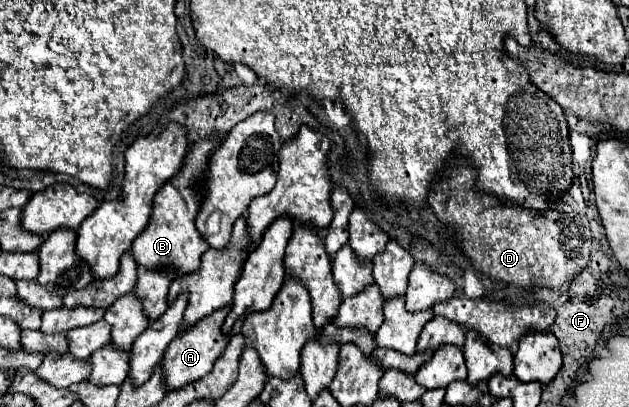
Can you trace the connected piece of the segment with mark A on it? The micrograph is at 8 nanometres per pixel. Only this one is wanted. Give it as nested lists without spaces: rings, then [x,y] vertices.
[[[231,305],[229,307],[223,307],[219,311],[213,311],[211,315],[199,319],[199,323],[191,325],[189,329],[181,329],[177,333],[177,337],[169,343],[167,351],[165,351],[165,359],[163,359],[163,371],[165,371],[165,383],[167,383],[167,389],[181,389],[201,377],[205,377],[211,369],[213,369],[213,363],[215,359],[225,351],[227,343],[229,343],[229,337],[233,337],[237,333],[237,329],[231,329],[231,335],[223,333],[223,323],[225,323],[225,317],[229,313]]]

